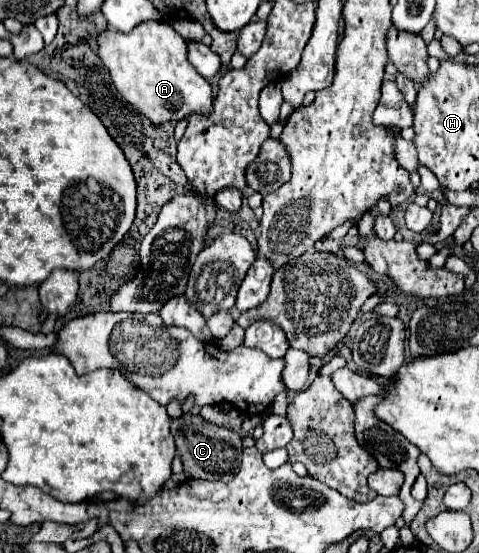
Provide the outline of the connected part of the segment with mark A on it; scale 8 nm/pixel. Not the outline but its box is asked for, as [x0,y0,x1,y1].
[98,21,214,125]

